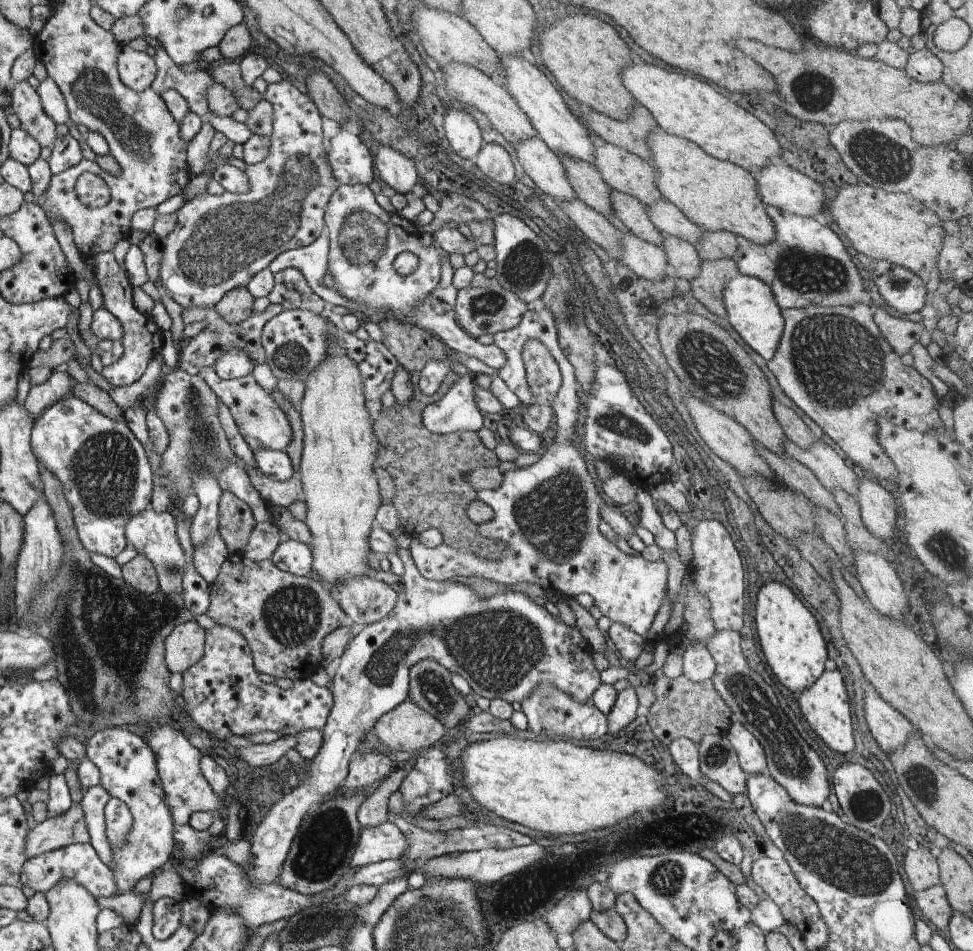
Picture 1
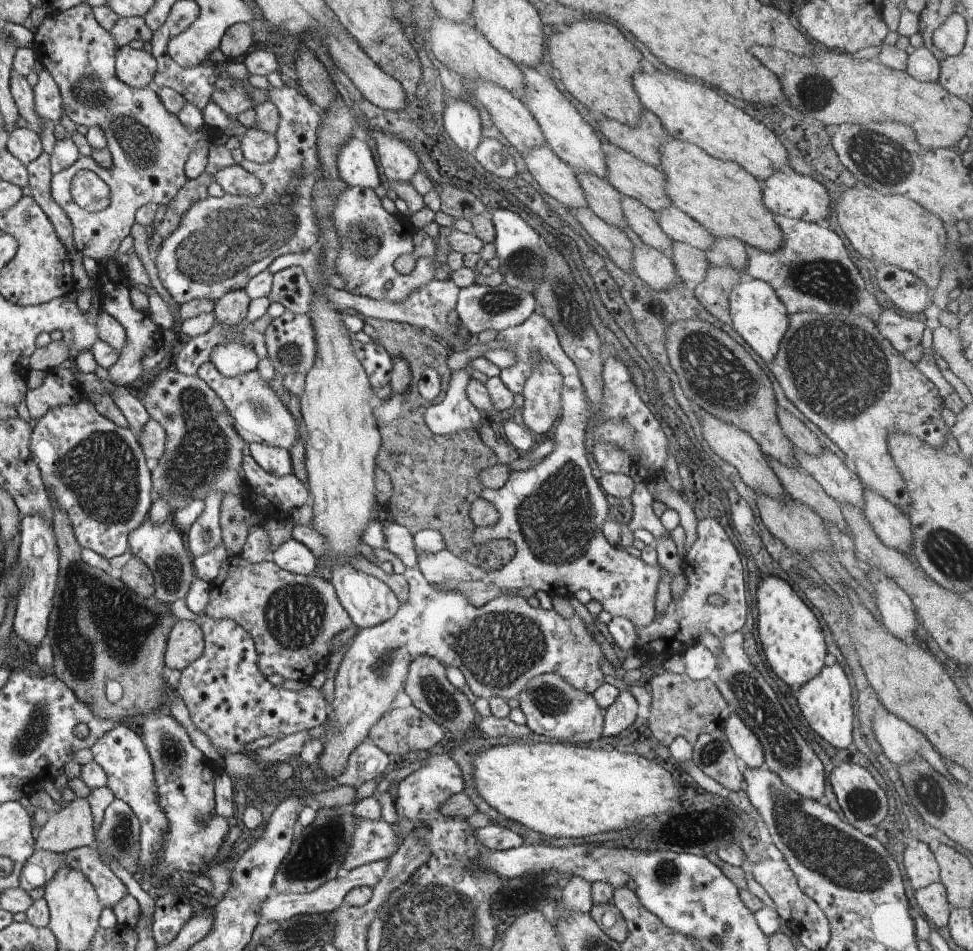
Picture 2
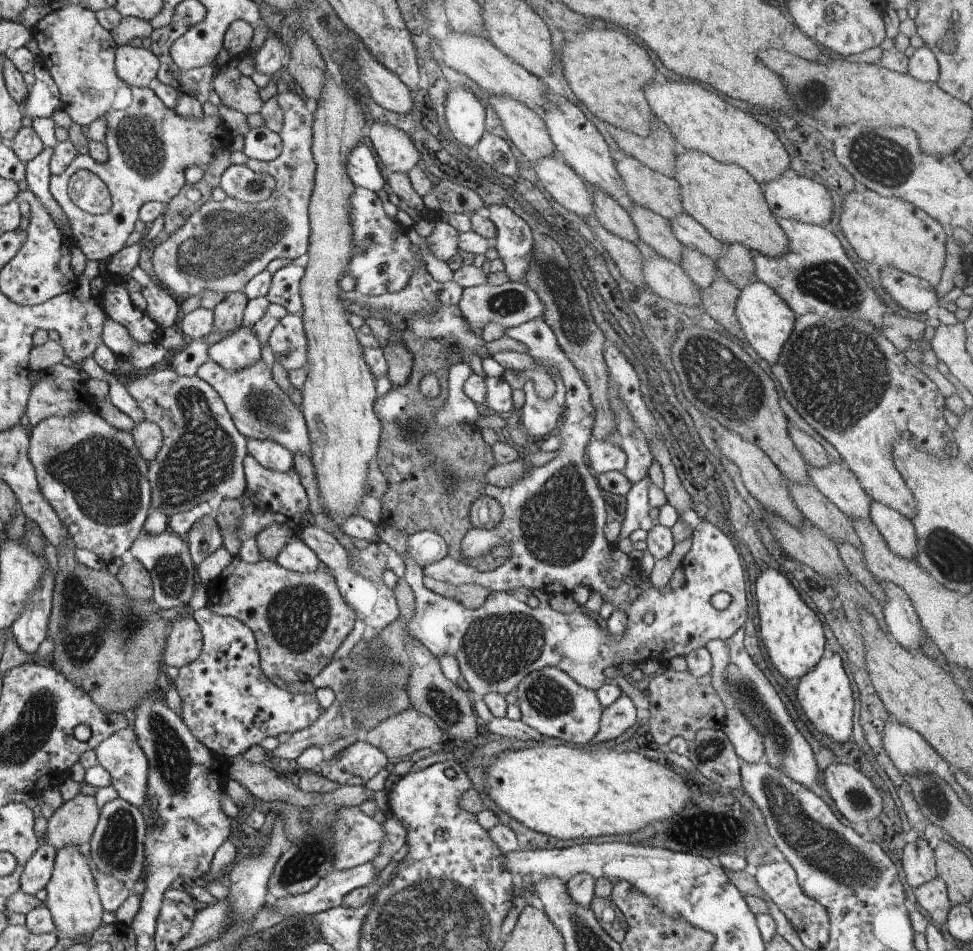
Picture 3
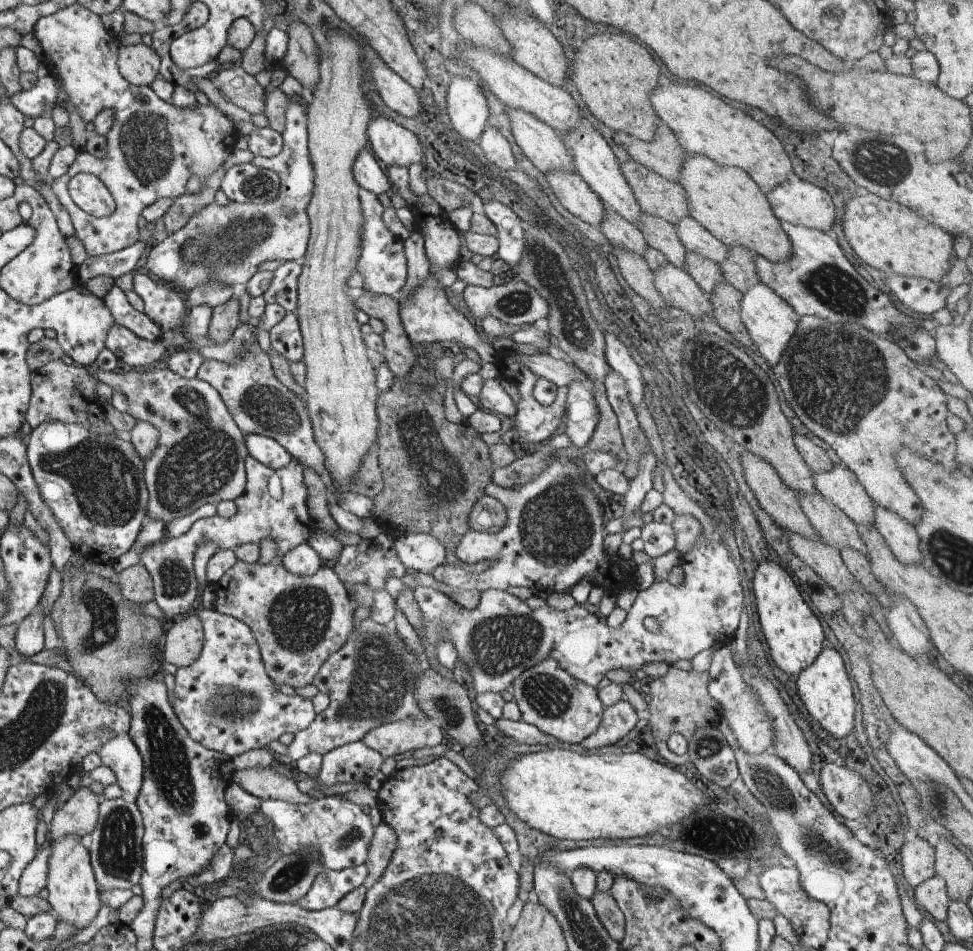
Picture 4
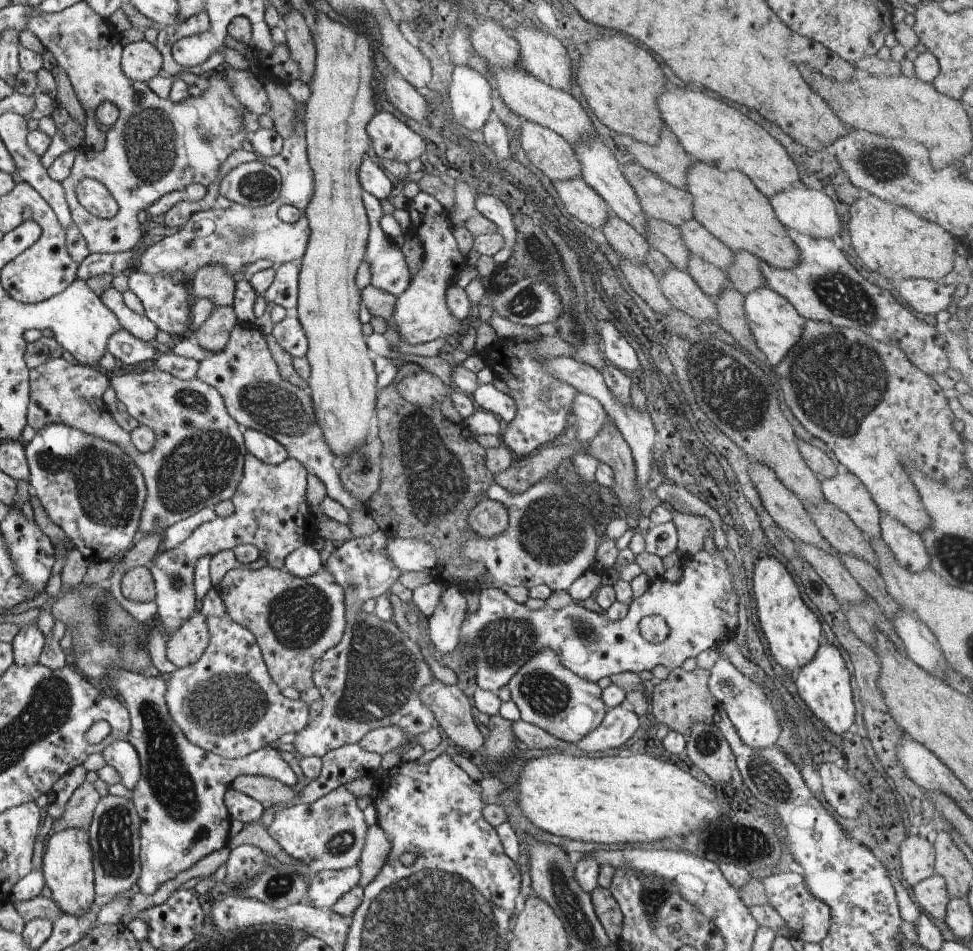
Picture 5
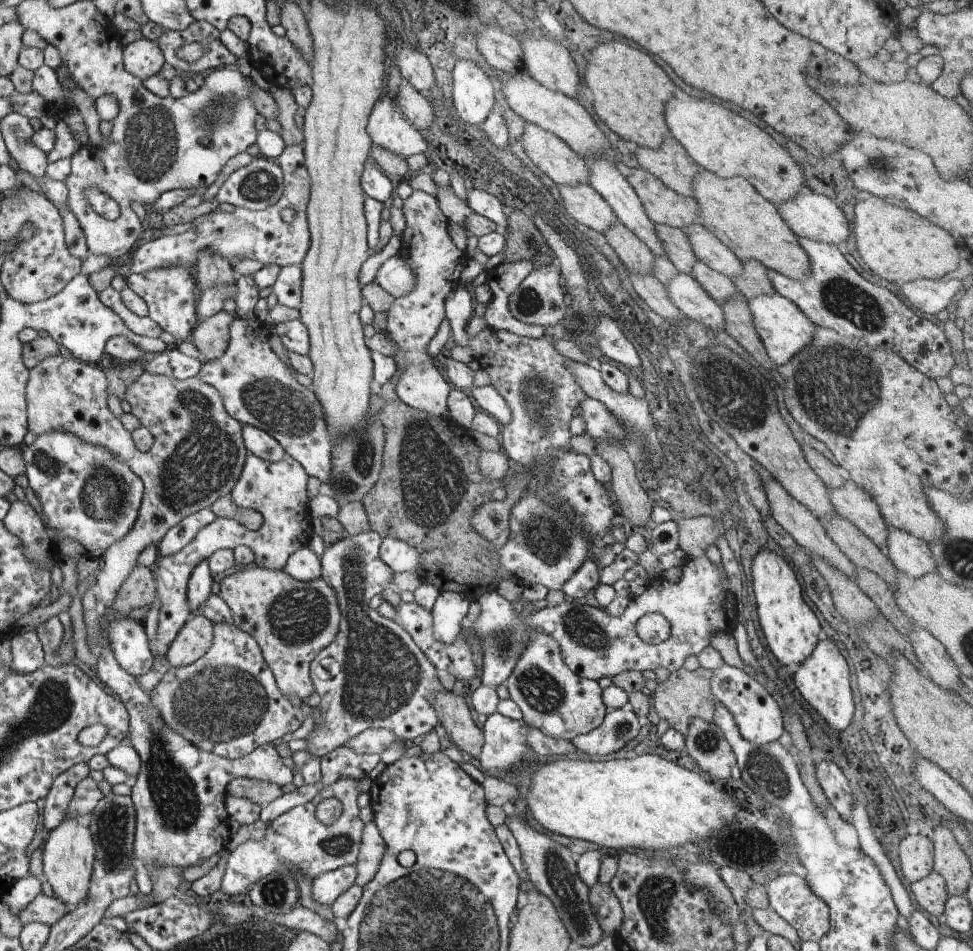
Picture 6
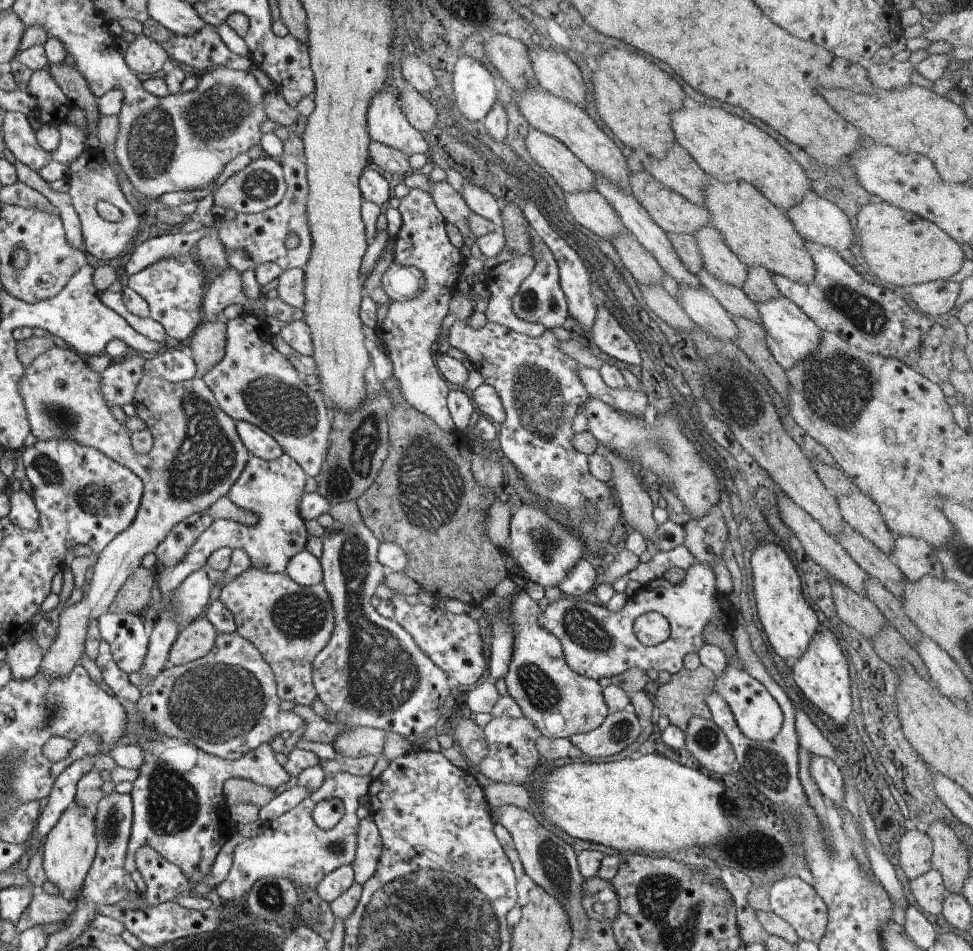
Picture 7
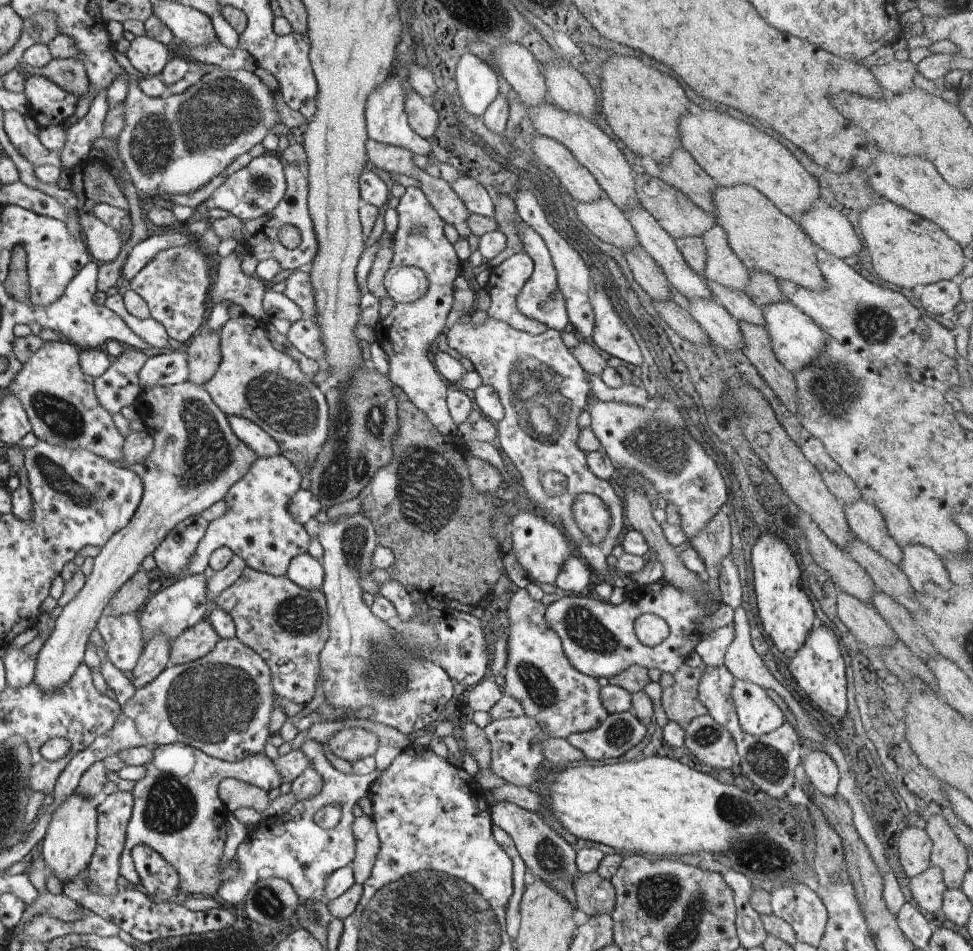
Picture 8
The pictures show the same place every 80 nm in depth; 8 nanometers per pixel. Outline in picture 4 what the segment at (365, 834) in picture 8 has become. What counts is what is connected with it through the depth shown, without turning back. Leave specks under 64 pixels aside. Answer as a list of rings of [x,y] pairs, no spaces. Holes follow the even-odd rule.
[[[382,822],[374,829],[368,845],[368,852],[365,856],[367,875],[364,886],[369,889],[378,882],[382,876],[386,865],[390,862],[391,856],[394,854],[397,839],[393,828]]]

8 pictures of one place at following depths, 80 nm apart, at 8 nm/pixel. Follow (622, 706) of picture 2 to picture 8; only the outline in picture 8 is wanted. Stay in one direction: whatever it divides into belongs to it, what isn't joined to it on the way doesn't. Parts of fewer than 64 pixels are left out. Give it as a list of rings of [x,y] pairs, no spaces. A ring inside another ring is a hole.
[[[632,710],[608,714],[594,730],[568,735],[566,740],[580,749],[588,760],[602,762],[620,758],[636,746],[646,734],[646,727]]]

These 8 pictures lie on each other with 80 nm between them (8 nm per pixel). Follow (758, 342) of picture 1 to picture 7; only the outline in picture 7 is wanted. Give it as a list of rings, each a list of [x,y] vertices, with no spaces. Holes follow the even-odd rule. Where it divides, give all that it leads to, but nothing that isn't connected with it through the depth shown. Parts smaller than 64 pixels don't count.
[[[781,295],[779,298],[772,298],[767,302],[760,302],[756,305],[756,308],[759,314],[759,322],[764,326],[766,332],[765,343],[768,344],[771,354],[782,369],[789,370],[792,366],[800,364],[818,348],[822,331],[790,300]]]

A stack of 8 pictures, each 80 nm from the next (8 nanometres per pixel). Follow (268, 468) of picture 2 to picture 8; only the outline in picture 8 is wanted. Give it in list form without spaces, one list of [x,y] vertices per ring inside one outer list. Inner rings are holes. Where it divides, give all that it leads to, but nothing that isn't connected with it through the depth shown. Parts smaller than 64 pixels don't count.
[[[229,416],[230,427],[241,441],[244,441],[250,449],[257,453],[258,457],[266,458],[282,454],[281,446],[266,433],[260,425],[242,416]]]

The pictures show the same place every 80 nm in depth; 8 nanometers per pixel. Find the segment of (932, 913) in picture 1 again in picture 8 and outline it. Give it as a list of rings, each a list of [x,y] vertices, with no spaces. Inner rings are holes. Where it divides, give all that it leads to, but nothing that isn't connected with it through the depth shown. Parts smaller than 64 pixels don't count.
[[[931,864],[918,876],[910,877],[909,887],[919,908],[930,913],[940,910],[947,889],[940,868]]]

